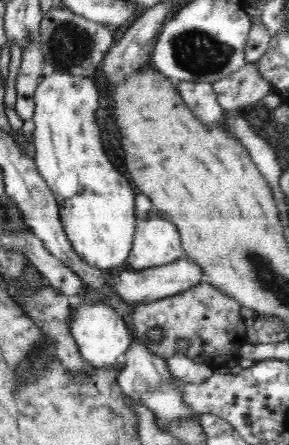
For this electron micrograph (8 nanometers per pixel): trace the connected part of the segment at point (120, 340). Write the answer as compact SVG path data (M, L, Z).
M71 303L73 313L69 324L71 335L76 341L80 355L94 367L109 367L125 356L133 341L131 330L120 313L104 303Z

